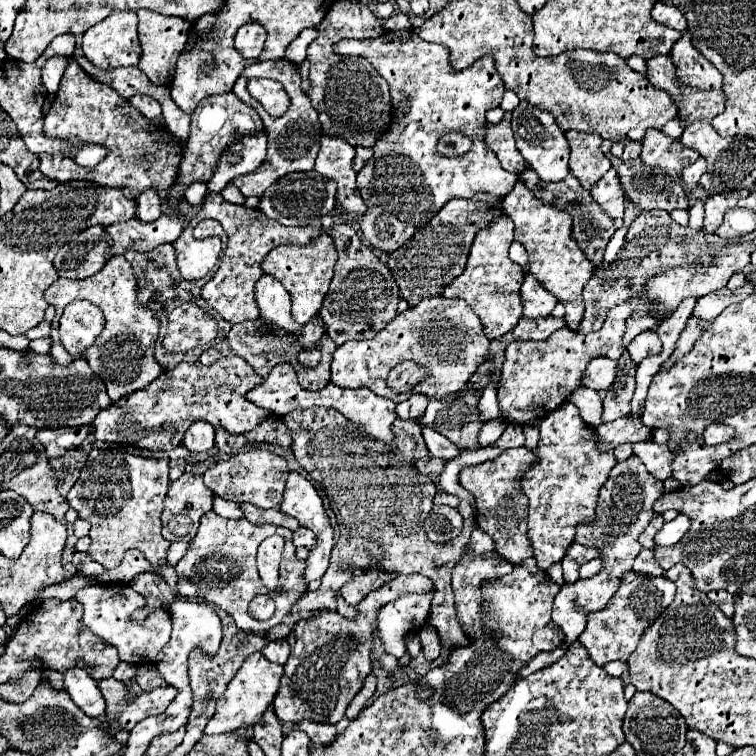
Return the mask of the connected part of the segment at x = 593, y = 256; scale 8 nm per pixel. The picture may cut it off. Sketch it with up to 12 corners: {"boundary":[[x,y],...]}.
{"boundary":[[527,166],[521,182],[559,210],[573,208],[571,236],[599,266],[613,220],[573,174],[539,182]]}

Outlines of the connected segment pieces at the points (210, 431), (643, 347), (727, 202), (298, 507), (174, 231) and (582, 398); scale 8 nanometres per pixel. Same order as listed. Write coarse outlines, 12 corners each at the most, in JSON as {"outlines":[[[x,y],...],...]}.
{"outlines":[[[203,420],[193,422],[183,438],[191,452],[215,446],[215,428]],[[655,330],[641,332],[627,346],[631,360],[641,364],[661,354]],[[749,190],[709,196],[705,202],[705,232],[715,232],[723,214],[737,206]],[[289,472],[281,508],[315,532],[307,584],[329,566],[333,528],[315,486]],[[181,214],[153,222],[131,218],[107,226],[111,256],[147,252],[175,242],[185,228]],[[581,386],[571,394],[581,418],[601,424],[599,392]]]}

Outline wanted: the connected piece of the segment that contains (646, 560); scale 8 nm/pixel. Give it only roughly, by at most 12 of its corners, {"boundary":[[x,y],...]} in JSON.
{"boundary":[[642,548],[633,570],[663,576],[665,570],[653,558],[653,550]]}

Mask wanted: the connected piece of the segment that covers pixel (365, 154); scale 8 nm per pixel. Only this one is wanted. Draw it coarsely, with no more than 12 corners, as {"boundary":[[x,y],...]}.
{"boundary":[[355,148],[355,160],[353,160],[353,170],[359,172],[361,166],[371,158],[373,150]]}

